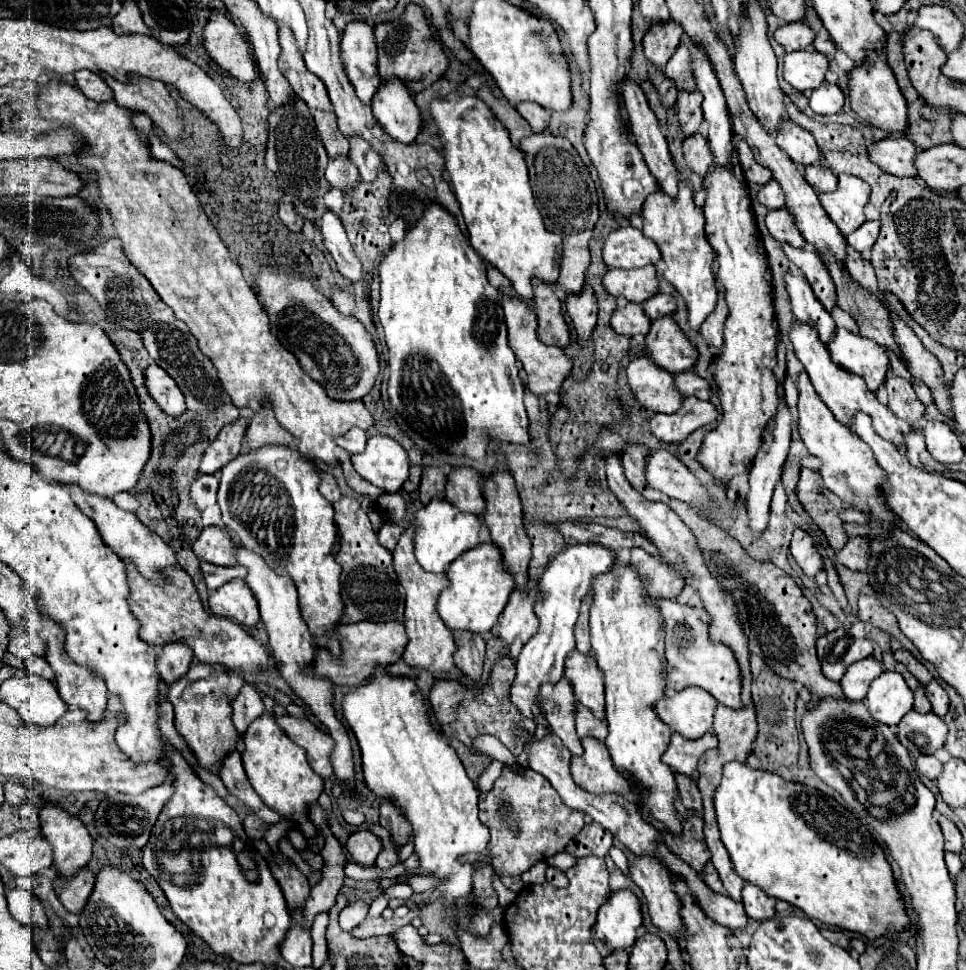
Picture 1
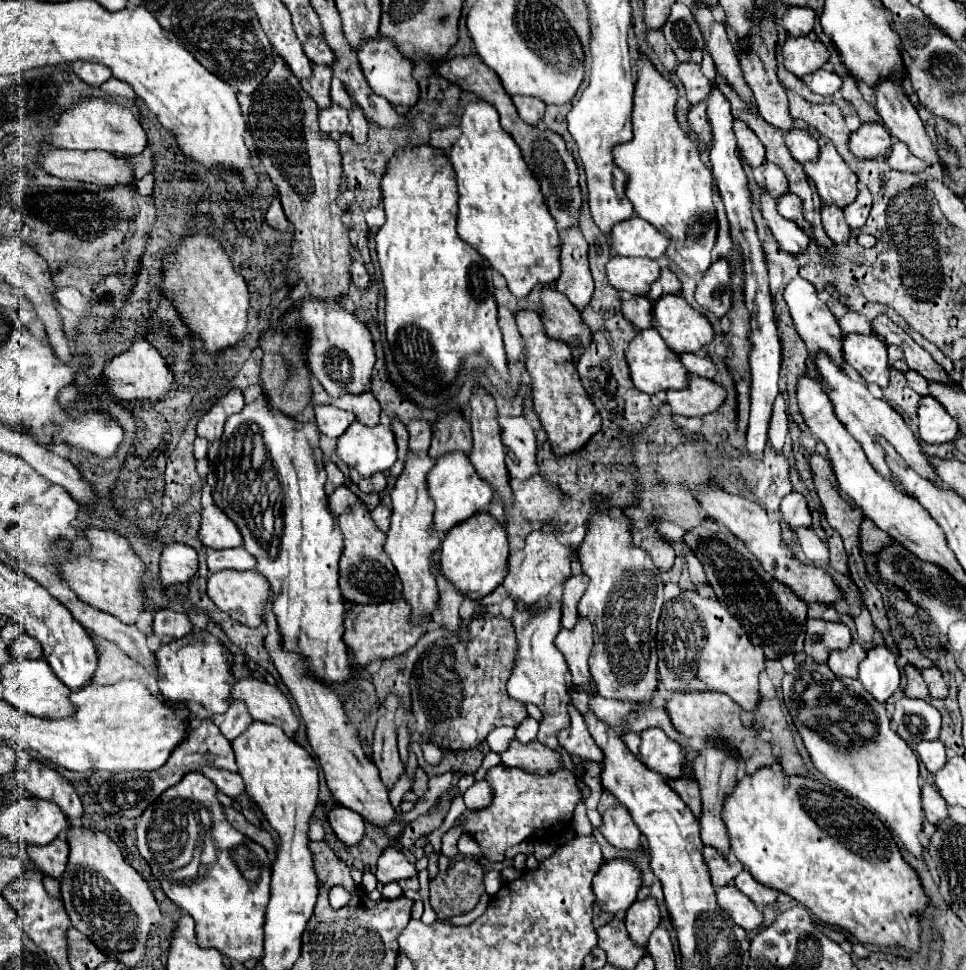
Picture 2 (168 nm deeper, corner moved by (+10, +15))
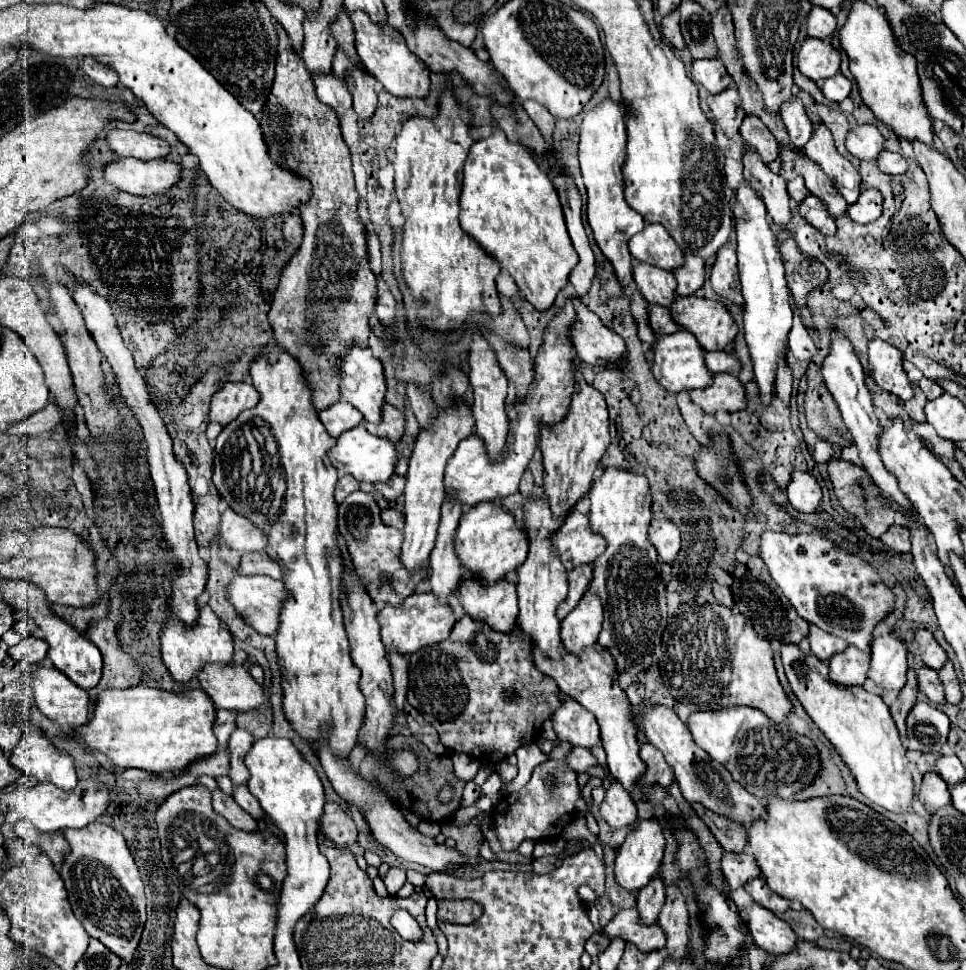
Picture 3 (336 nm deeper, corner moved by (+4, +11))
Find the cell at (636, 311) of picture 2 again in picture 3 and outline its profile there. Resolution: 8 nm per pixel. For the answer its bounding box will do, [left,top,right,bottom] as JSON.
[650,304,680,336]

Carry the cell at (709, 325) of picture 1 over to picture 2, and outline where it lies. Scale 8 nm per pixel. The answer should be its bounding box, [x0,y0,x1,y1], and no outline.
[696,258,732,316]

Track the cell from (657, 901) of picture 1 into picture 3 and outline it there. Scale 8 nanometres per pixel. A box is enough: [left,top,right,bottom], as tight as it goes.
[600,782,636,828]

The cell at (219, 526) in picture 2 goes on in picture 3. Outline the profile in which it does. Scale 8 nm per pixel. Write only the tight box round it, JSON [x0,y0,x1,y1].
[220,508,266,552]

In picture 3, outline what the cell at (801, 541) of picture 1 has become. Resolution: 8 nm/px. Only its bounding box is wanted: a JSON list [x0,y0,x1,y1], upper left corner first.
[786,470,822,512]

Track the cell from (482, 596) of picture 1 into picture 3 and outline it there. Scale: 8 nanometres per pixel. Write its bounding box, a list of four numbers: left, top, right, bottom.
[456,502,528,582]

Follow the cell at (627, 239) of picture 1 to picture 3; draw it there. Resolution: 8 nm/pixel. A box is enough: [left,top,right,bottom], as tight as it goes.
[630,224,684,270]

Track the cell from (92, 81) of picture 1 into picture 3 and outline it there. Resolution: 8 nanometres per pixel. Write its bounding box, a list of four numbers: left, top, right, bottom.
[82,56,118,88]

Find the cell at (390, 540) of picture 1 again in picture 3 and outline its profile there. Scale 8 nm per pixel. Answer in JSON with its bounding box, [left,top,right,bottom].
[382,508,404,530]

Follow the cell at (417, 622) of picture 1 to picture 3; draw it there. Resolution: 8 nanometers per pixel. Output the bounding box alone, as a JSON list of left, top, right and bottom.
[402,408,474,568]

